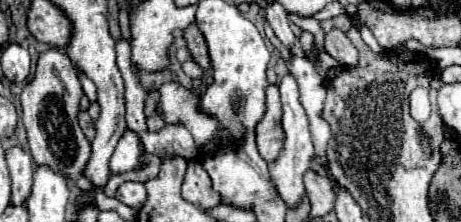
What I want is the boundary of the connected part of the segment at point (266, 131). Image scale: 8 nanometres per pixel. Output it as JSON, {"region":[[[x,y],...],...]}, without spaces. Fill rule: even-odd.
{"region":[[[276,85],[266,87],[266,113],[256,127],[256,143],[264,161],[274,163],[284,145],[282,133],[282,105]]]}

